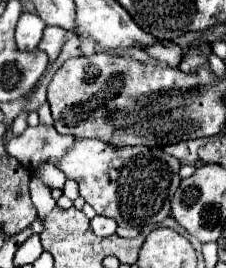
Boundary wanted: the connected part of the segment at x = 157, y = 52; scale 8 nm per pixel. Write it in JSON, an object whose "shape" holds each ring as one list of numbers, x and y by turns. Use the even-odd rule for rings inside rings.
{"shape":[[166,42,166,44,152,44,150,48,146,48,146,52,158,60,164,66,170,68,178,68,180,58,182,58,182,48,176,42]]}

